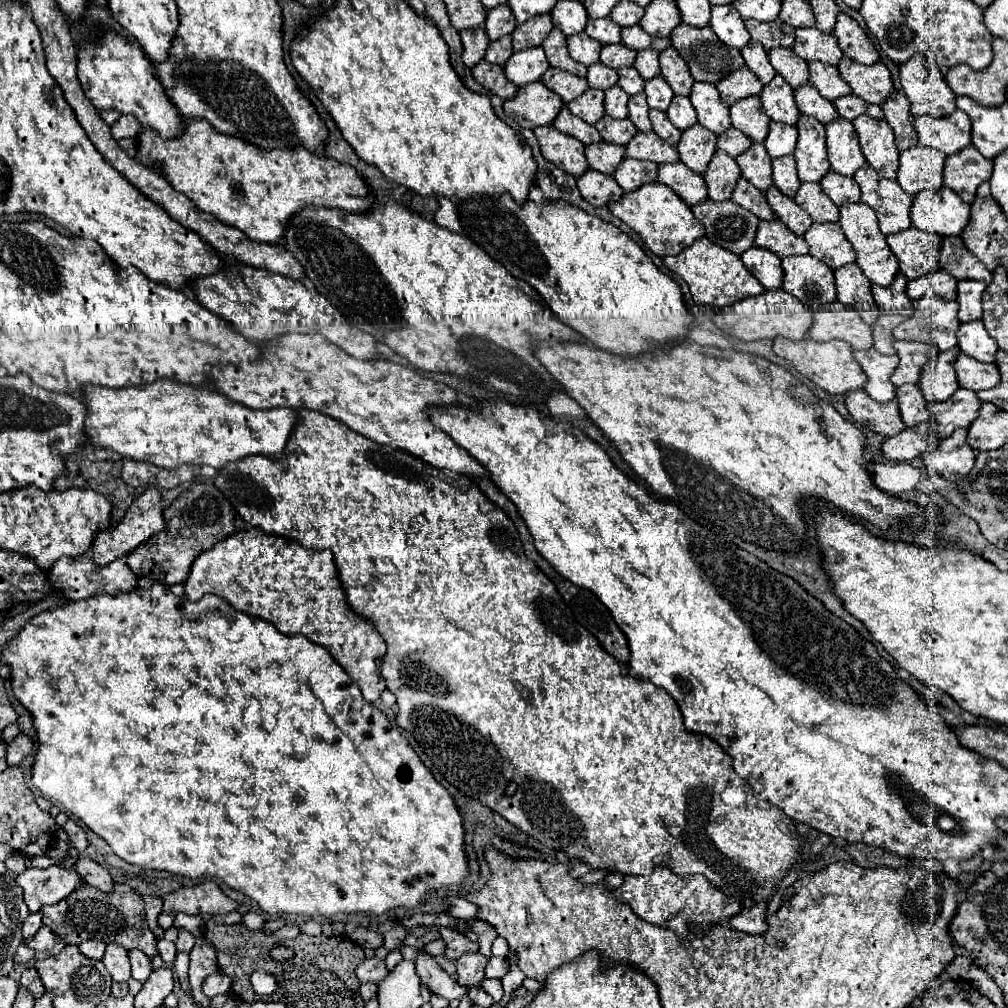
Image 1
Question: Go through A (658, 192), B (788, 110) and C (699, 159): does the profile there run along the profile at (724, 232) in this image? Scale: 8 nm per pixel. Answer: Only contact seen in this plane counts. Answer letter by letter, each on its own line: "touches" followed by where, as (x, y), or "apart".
A: touches (698, 220)
B: apart
C: apart

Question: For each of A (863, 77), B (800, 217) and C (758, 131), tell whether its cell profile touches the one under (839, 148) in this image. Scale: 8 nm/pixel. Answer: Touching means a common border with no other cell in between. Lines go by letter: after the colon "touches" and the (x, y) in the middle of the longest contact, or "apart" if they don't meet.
A: apart
B: apart
C: apart

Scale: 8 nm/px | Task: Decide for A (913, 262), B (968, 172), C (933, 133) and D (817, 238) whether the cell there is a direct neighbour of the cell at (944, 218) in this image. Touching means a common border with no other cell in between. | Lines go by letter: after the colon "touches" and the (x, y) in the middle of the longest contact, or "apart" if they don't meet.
A: touches (927, 231)
B: touches (957, 194)
C: apart
D: apart

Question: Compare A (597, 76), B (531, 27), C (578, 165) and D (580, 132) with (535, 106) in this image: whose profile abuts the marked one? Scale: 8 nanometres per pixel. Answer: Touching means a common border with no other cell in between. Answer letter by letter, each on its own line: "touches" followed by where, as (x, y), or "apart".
A: apart
B: apart
C: touches (542, 125)
D: touches (557, 115)

